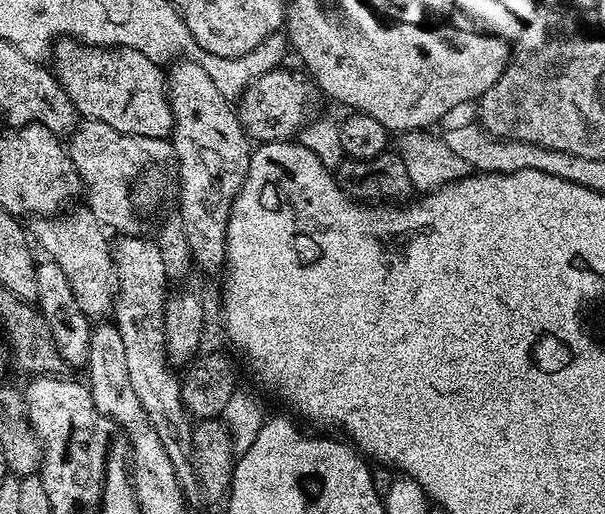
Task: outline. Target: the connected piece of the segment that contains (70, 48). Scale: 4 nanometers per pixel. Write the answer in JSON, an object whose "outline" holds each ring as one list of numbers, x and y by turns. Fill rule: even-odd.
{"outline":[[61,38,53,45,50,51,50,66,54,71,56,79,60,81,60,86,66,92,66,96,71,100,76,108,77,115,83,116,85,119,93,122,101,122,102,124,110,124,110,128,114,128,118,132,126,132,130,136,150,136,151,138,168,138,172,133,172,113,168,104,168,95,166,93,166,74,157,63,151,62,146,56,142,56,142,52,131,50,125,46,90,46,83,42,78,42,71,38]]}

